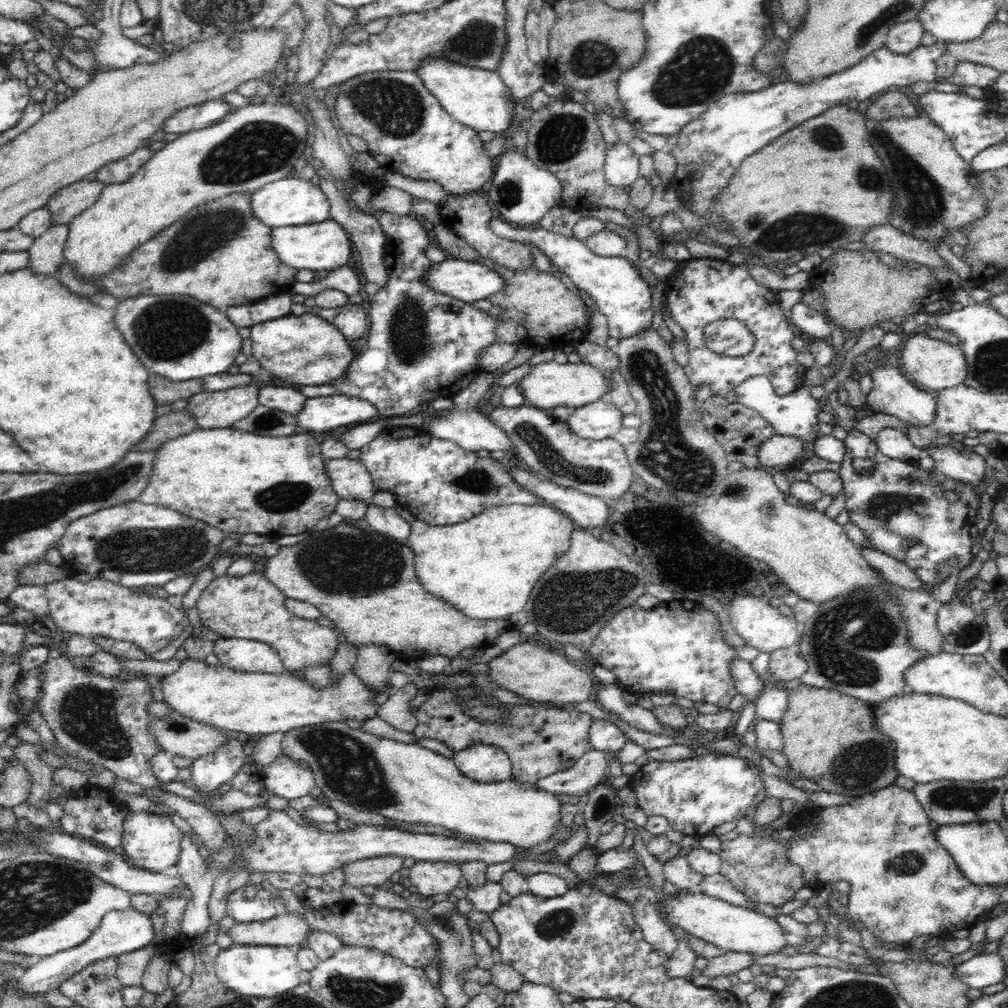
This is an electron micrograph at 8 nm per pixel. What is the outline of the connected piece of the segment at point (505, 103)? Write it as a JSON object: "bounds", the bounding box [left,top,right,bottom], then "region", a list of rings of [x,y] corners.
{"bounds":[414,57,516,135],"region":[[[442,57],[423,58],[422,65],[414,70],[423,80],[424,86],[434,95],[444,111],[464,127],[479,132],[488,130],[497,135],[510,132],[516,104],[510,90],[497,71],[484,70],[446,61]]]}

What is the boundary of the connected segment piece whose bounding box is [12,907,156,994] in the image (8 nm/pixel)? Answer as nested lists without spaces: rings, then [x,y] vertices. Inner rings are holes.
[[[132,907],[123,911],[111,911],[104,915],[100,926],[92,932],[92,936],[72,950],[60,952],[50,957],[45,957],[38,964],[26,969],[20,980],[12,982],[12,987],[16,987],[16,993],[28,991],[28,994],[47,993],[50,990],[57,990],[72,974],[83,970],[91,963],[99,962],[101,959],[109,957],[118,957],[119,955],[135,952],[144,949],[154,940],[154,927],[150,916],[142,914]]]

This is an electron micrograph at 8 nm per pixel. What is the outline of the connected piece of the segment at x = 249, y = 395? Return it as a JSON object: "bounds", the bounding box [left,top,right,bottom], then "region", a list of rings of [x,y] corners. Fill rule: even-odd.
{"bounds":[185,383,259,429],"region":[[[250,383],[218,392],[202,390],[189,397],[185,411],[195,415],[200,429],[230,428],[259,405],[259,388]]]}

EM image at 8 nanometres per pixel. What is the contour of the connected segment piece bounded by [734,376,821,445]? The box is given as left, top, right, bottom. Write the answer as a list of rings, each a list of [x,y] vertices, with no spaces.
[[[755,376],[746,382],[735,386],[734,400],[748,408],[758,411],[764,420],[767,420],[780,436],[792,437],[804,440],[811,445],[821,435],[818,430],[819,420],[817,414],[821,411],[818,399],[814,399],[806,386],[798,387],[794,392],[786,396],[778,396],[773,389],[770,379],[766,376]]]

